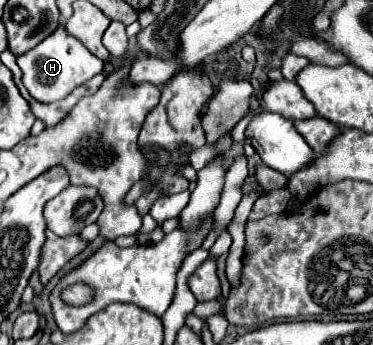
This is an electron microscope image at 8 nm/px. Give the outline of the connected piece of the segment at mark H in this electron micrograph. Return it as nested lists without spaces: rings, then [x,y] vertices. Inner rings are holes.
[[[57,26],[57,30],[49,34],[49,38],[41,40],[33,50],[19,56],[17,64],[23,72],[25,88],[39,102],[57,102],[65,98],[73,88],[103,70],[103,60],[93,56],[77,38],[69,36],[63,26]]]

